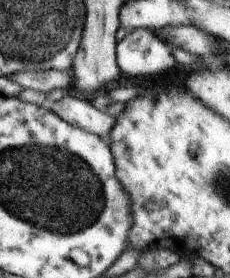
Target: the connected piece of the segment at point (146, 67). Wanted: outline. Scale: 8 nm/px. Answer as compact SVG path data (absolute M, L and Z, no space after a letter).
M148 27L132 30L116 47L116 61L122 77L136 79L162 75L179 66L171 47L154 30Z

